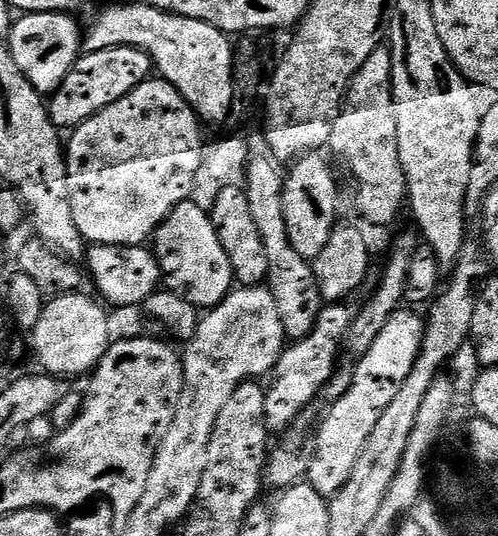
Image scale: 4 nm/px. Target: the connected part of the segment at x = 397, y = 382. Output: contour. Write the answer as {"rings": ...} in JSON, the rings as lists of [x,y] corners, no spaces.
{"rings":[[[398,309],[380,330],[372,347],[357,360],[353,368],[352,385],[339,400],[329,404],[330,412],[322,419],[318,427],[318,440],[312,443],[313,455],[308,474],[308,482],[316,493],[324,497],[334,495],[344,487],[348,477],[352,477],[352,469],[356,469],[356,461],[360,461],[360,453],[372,437],[372,429],[380,420],[392,397],[404,384],[417,355],[422,349],[422,337],[426,325],[423,316],[418,316],[414,309]]]}

